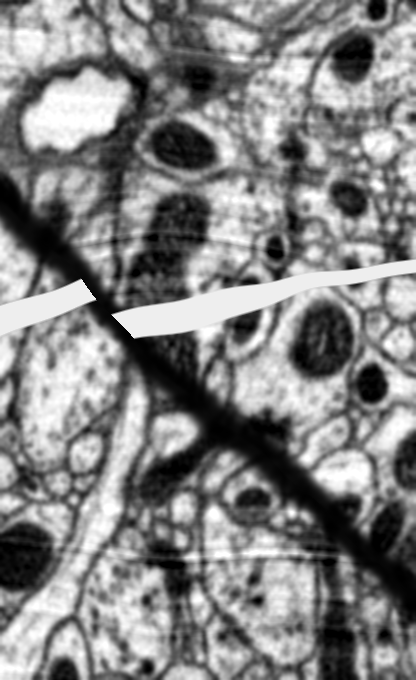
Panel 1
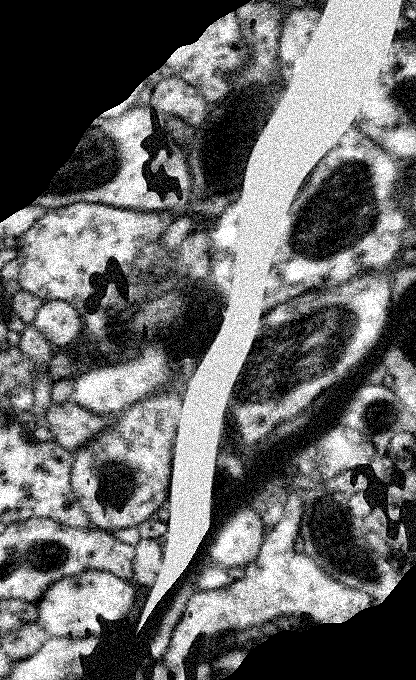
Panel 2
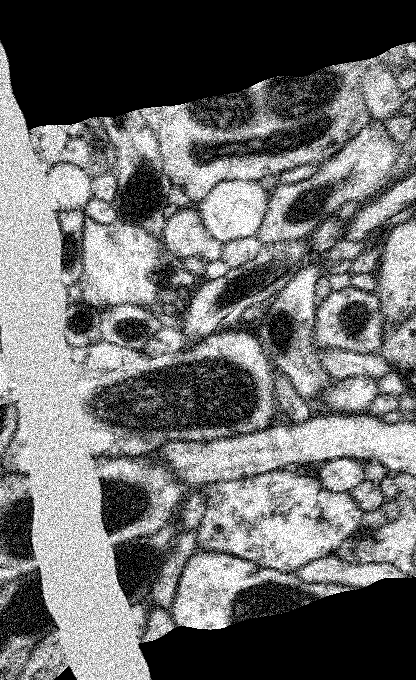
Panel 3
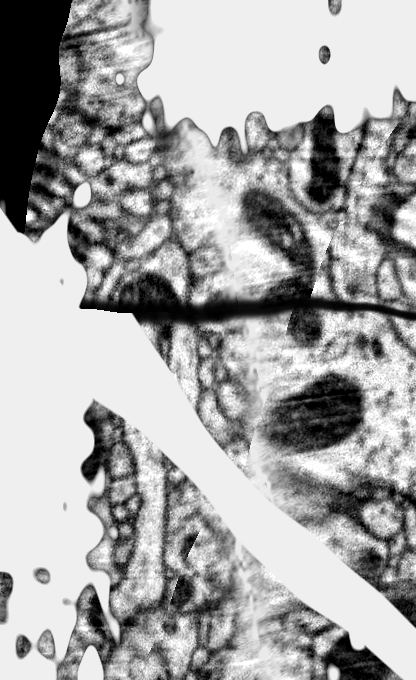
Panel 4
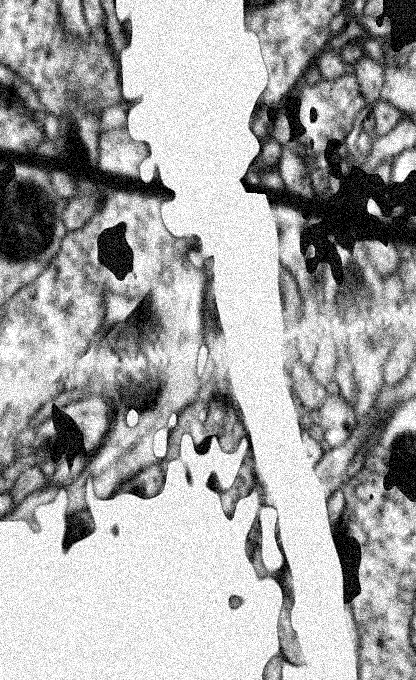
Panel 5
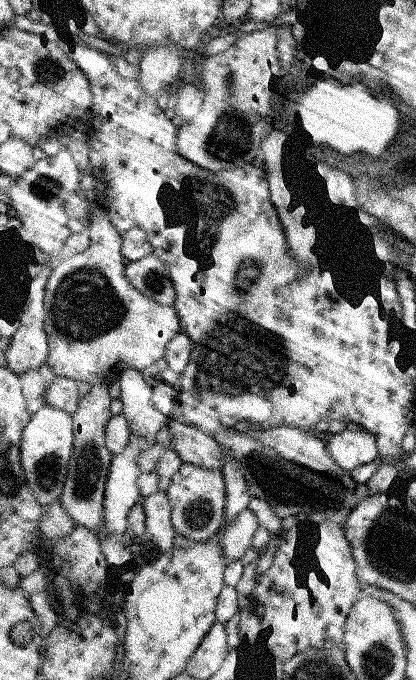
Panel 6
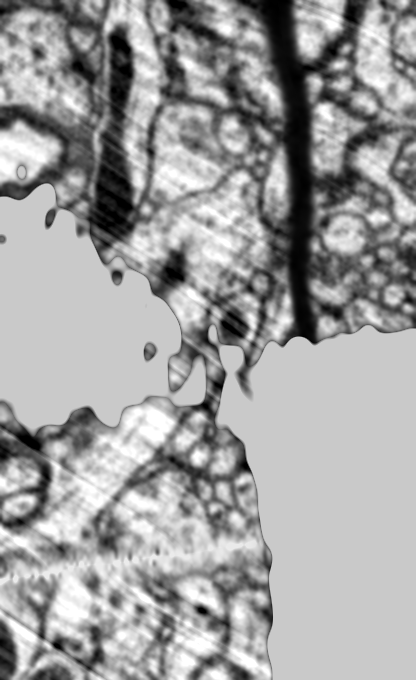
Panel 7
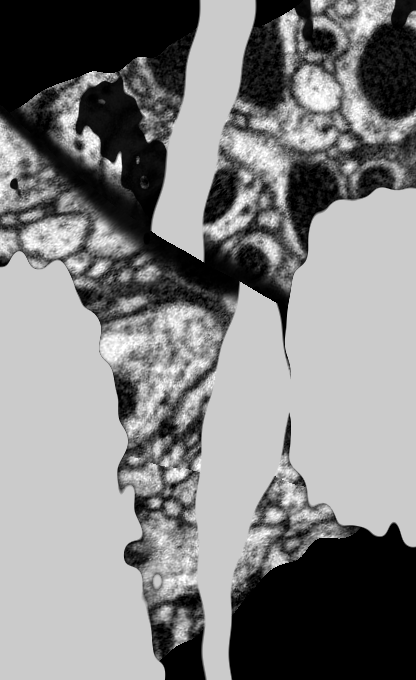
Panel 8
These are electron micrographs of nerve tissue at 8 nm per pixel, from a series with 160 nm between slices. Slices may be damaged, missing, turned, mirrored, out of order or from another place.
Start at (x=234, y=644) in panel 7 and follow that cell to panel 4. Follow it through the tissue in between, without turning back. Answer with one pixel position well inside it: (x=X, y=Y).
(x=143, y=585)

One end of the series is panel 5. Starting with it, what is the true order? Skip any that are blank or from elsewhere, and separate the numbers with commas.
5, 7, 4, 6, 1, 3, 2, 8

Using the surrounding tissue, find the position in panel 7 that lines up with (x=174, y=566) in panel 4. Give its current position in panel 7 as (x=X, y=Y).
(x=214, y=567)

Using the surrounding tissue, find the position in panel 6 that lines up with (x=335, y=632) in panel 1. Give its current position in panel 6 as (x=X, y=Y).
(x=104, y=640)

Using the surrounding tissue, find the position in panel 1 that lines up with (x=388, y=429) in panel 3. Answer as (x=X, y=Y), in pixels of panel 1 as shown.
(x=121, y=504)

